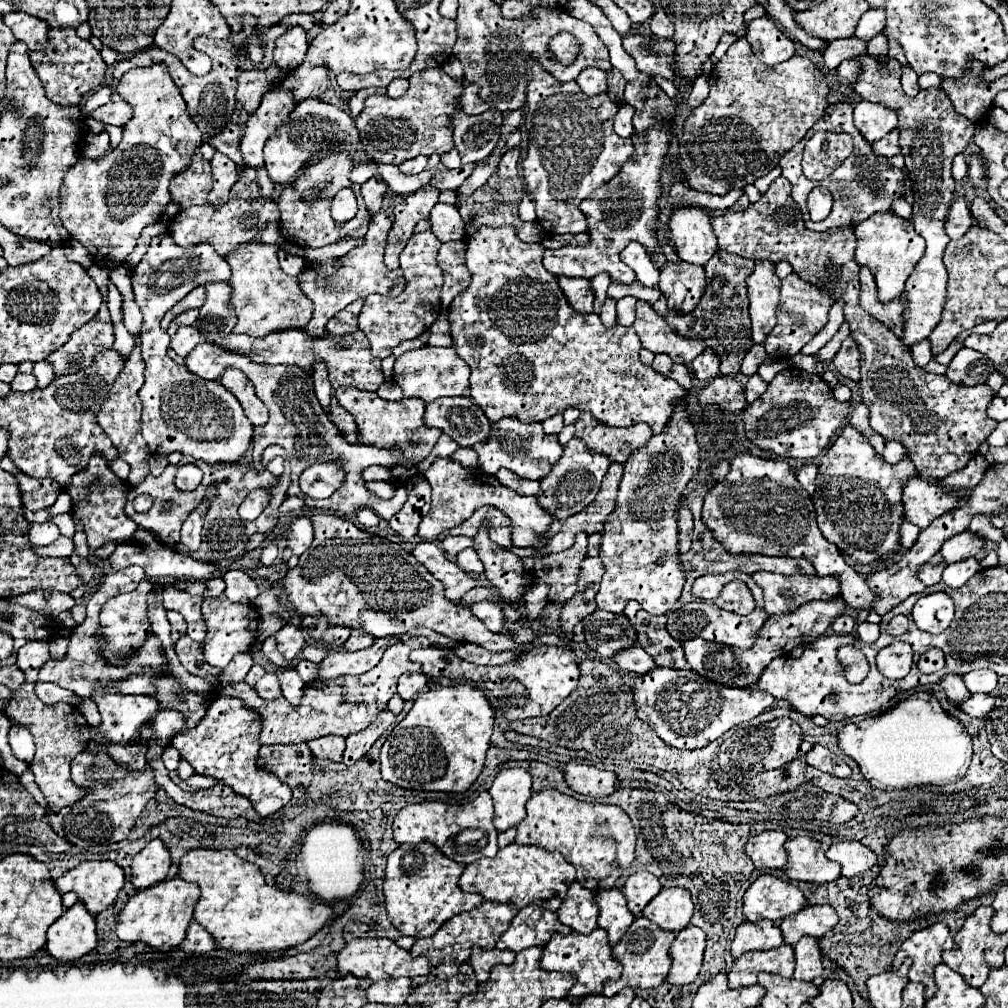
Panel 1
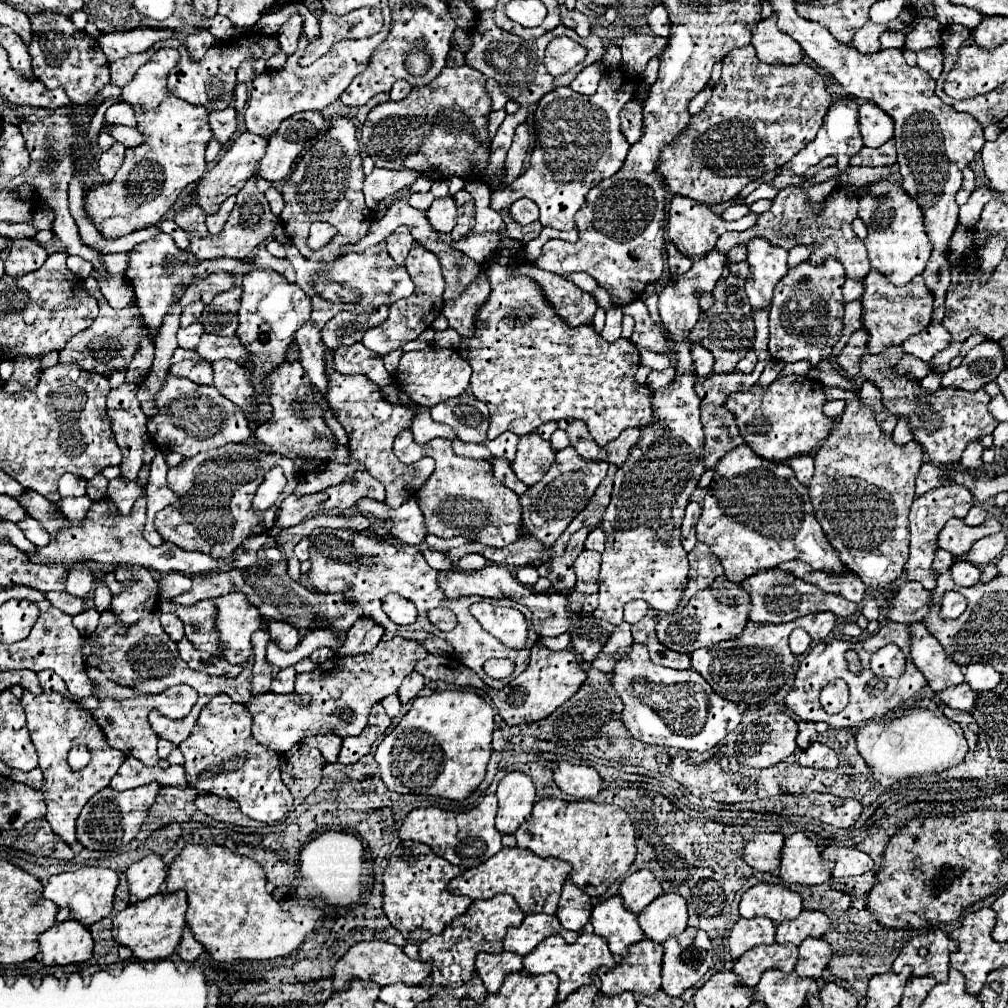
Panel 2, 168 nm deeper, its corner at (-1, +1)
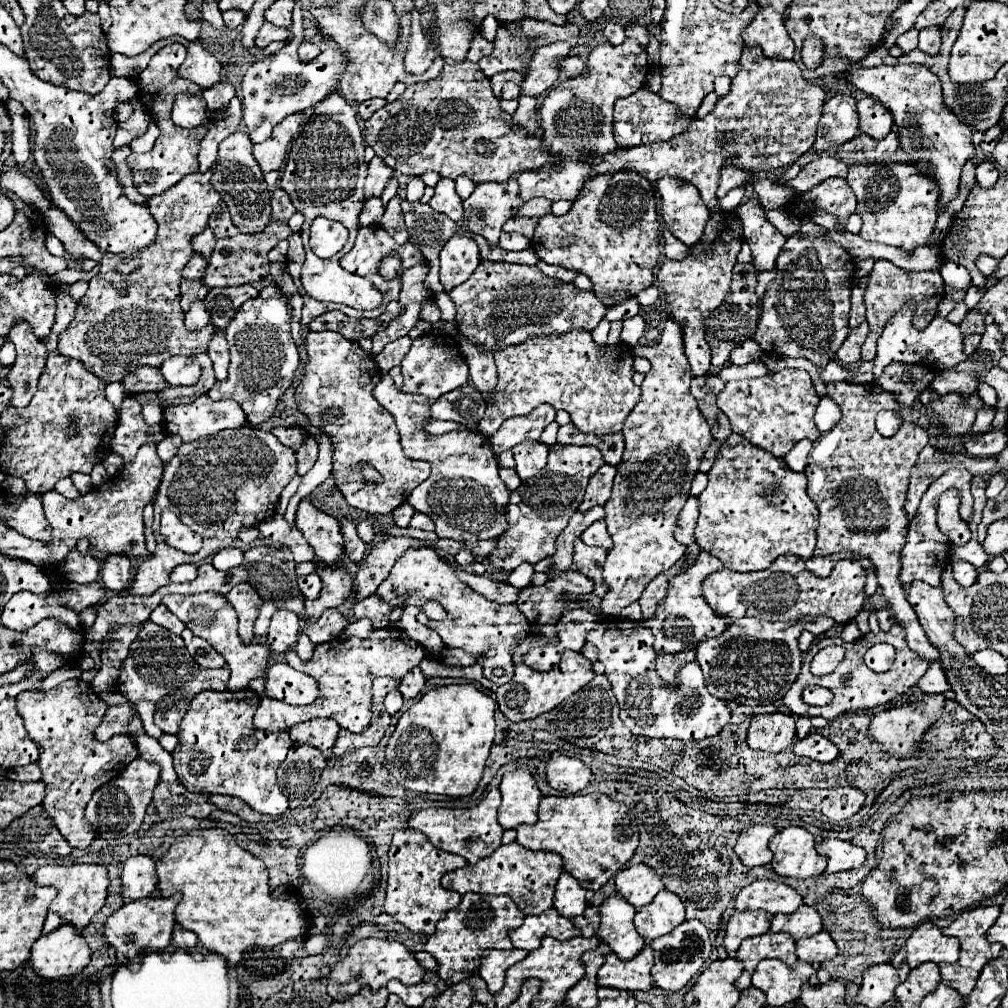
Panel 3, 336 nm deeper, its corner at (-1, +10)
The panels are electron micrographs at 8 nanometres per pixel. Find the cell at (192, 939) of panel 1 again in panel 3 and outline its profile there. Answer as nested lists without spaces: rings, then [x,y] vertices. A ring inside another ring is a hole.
[[[182,927],[174,929],[174,935],[172,935],[172,943],[180,949],[194,949],[196,943],[198,943],[198,937],[192,933],[192,931],[186,931]]]

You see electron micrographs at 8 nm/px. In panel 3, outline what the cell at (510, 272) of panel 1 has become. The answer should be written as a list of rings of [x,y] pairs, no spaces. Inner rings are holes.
[[[574,329],[562,335],[528,337],[520,345],[508,345],[494,351],[498,383],[486,403],[486,413],[478,431],[492,437],[504,419],[528,415],[542,403],[570,413],[572,423],[590,435],[608,435],[622,431],[622,423],[640,401],[640,387],[632,383],[634,355],[626,343],[596,345],[592,333]]]

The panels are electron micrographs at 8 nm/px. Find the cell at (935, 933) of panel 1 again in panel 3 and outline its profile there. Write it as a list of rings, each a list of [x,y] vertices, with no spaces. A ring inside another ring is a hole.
[[[926,921],[914,929],[906,939],[904,947],[894,955],[892,963],[900,965],[906,961],[910,967],[918,967],[926,961],[932,963],[954,963],[958,961],[958,939],[946,937],[934,923]]]

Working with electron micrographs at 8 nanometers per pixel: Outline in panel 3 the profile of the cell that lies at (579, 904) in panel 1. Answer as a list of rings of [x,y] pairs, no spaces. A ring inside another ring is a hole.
[[[562,873],[558,883],[556,883],[556,893],[554,893],[554,907],[560,915],[566,919],[576,919],[578,915],[584,913],[586,909],[586,891],[580,887],[580,883],[570,875]]]

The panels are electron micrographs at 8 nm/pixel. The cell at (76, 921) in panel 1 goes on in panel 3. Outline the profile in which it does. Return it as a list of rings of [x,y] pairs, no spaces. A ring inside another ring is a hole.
[[[72,923],[38,937],[32,945],[30,963],[40,977],[62,979],[78,975],[90,963],[90,947]]]

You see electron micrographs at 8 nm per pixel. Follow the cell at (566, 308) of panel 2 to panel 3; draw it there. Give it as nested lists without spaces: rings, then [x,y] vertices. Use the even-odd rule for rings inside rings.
[[[482,261],[470,279],[450,293],[450,299],[456,305],[456,325],[458,331],[472,339],[476,345],[482,345],[490,351],[496,351],[500,345],[514,345],[524,341],[532,333],[566,333],[572,329],[592,331],[598,321],[606,315],[606,307],[598,301],[592,291],[582,291],[574,283],[564,283],[544,275],[536,265],[516,265],[506,261]]]

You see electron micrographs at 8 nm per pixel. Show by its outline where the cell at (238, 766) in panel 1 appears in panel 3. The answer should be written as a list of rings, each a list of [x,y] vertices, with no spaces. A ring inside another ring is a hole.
[[[202,691],[198,693],[178,731],[178,747],[172,753],[178,781],[196,793],[220,793],[246,801],[254,811],[282,815],[288,809],[288,797],[276,781],[276,769],[284,761],[292,741],[288,733],[264,733],[254,727],[252,717],[260,697],[250,691]]]

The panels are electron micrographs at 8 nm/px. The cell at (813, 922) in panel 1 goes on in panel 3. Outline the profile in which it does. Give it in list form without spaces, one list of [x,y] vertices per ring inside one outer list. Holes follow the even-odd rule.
[[[800,905],[798,911],[794,911],[790,915],[784,915],[784,913],[774,915],[770,931],[772,933],[780,933],[780,931],[790,933],[798,941],[798,939],[812,937],[818,931],[822,931],[822,917],[818,915],[818,911],[814,907]]]

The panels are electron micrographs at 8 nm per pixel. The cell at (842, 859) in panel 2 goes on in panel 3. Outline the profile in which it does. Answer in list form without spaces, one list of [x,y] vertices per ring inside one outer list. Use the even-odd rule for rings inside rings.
[[[822,839],[816,845],[816,849],[820,855],[828,857],[826,873],[856,869],[866,859],[866,851],[862,847],[856,847],[850,841],[840,841],[840,839]]]

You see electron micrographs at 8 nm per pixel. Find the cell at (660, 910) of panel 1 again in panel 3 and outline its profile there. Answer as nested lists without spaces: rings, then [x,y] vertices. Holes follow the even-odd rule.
[[[664,889],[654,897],[652,903],[638,909],[634,925],[644,939],[652,941],[678,927],[684,921],[684,915],[686,911],[682,899],[676,893]]]

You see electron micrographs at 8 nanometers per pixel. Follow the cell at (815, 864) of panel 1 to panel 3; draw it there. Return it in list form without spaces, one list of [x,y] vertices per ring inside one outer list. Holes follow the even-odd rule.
[[[786,827],[770,839],[770,851],[774,853],[772,869],[786,877],[816,877],[826,869],[826,857],[816,853],[814,835],[804,827]]]

